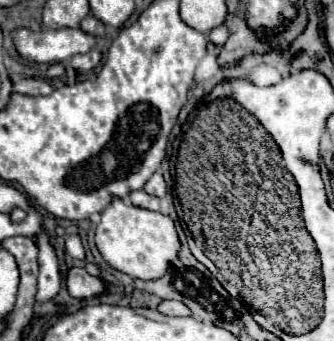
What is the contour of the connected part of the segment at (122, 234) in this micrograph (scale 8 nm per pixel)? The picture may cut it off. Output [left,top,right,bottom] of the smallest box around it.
[95,199,181,281]

